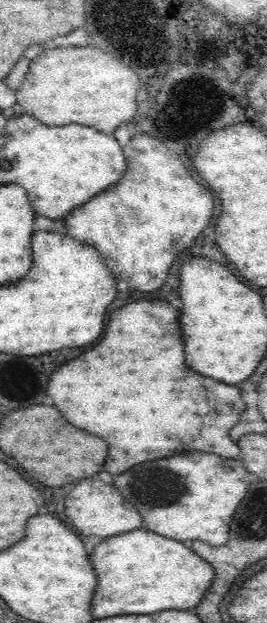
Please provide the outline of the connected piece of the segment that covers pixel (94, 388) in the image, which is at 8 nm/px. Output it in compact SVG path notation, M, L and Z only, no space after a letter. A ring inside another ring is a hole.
M144 300L144 302L132 302L132 304L126 304L126 306L122 306L122 308L118 308L116 312L112 312L110 314L110 318L108 318L108 324L106 324L106 336L100 340L100 344L96 344L96 348L90 348L90 350L86 350L84 354L80 354L76 360L70 360L68 364L64 364L64 366L60 366L54 374L52 374L52 378L50 378L50 384L48 384L48 396L54 400L54 406L64 414L64 418L68 420L68 422L72 422L74 426L78 426L78 428L82 428L82 430L86 430L86 432L90 432L90 434L94 434L94 436L100 436L102 440L106 440L108 442L108 458L106 458L106 464L104 464L104 468L110 472L110 474L122 474L122 472L126 472L128 468L132 468L132 466L136 466L136 464L140 464L140 462L146 462L146 460L158 460L158 458L170 458L170 456L174 456L174 454L180 454L180 452L186 452L186 450L194 450L194 446L196 446L196 450L201 450L202 452L209 452L210 454L217 454L222 458L231 458L232 460L240 459L240 448L237 442L234 442L230 437L230 429L233 428L237 422L242 420L242 415L245 414L246 404L244 400L242 400L241 390L235 385L228 385L224 382L216 380L212 380L212 378L206 378L206 376L202 376L202 374L196 374L194 370L190 370L186 364L184 364L184 352L182 352L182 348L184 348L184 342L182 342L182 328L180 328L180 312L176 310L176 308L172 308L166 300L154 300L154 302L148 302L148 300ZM166 350L180 350L182 352L182 358L180 358L180 362L178 364L170 364L170 376L182 376L184 374L184 384L174 384L174 386L158 386L158 382L160 380L166 380L168 378L168 372L164 372L162 376L164 378L140 378L140 374L136 372L136 370L132 370L130 366L132 366L132 362L134 360L144 360L144 358L158 358L158 354L162 352L162 354L166 354Z

